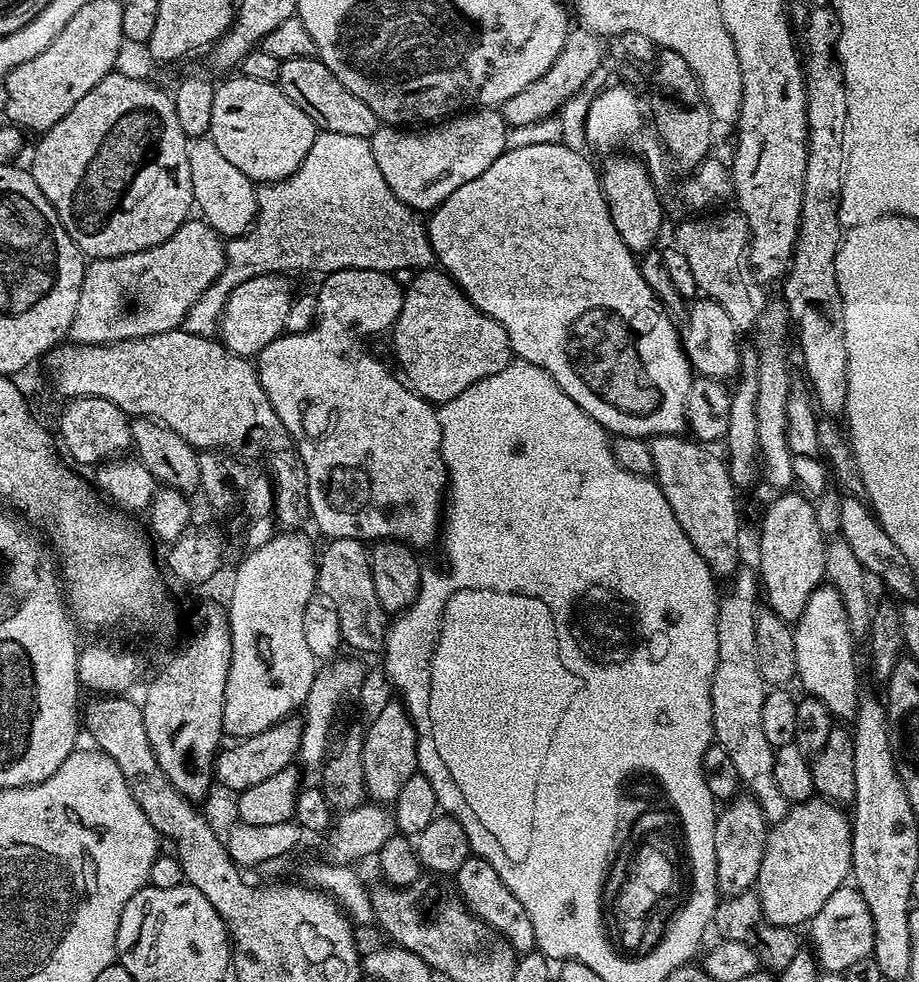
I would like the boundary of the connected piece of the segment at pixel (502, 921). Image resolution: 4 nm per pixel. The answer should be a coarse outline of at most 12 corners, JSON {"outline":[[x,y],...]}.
{"outline":[[468,855],[455,891],[517,953],[538,937],[498,870]]}

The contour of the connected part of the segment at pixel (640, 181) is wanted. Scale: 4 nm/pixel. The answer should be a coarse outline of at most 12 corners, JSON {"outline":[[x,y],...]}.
{"outline":[[616,154],[599,169],[634,254],[657,247],[664,208],[644,161]]}

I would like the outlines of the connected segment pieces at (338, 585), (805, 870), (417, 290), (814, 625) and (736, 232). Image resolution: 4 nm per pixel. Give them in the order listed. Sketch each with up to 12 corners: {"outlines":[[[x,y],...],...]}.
{"outlines":[[[329,539],[316,587],[331,599],[345,645],[379,653],[386,613],[369,549]],[[839,803],[793,804],[768,829],[755,893],[795,929],[852,871]],[[433,266],[390,329],[429,404],[506,370],[504,327]],[[810,594],[795,675],[837,721],[856,715],[857,641],[842,595]],[[736,208],[684,221],[675,247],[737,331],[768,302]]]}

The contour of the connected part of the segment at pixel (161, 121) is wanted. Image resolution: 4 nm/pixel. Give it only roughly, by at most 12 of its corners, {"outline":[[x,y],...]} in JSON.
{"outline":[[109,72],[30,171],[92,260],[193,211],[190,137],[156,84]]}

